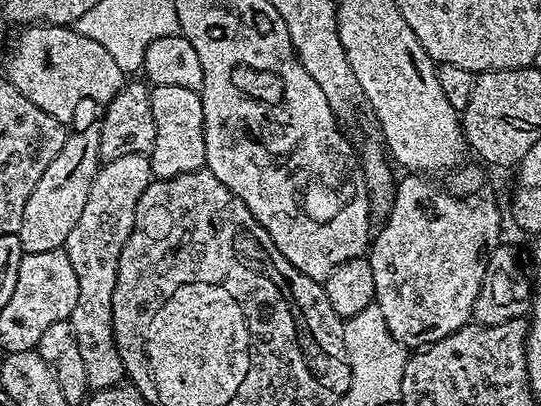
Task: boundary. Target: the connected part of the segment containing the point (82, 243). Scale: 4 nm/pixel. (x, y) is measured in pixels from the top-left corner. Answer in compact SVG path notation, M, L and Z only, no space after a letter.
M126 154L123 158L104 161L98 167L95 182L91 182L91 194L87 194L83 214L79 214L79 222L75 222L71 234L67 234L65 253L67 258L71 258L75 278L79 278L79 302L75 302L75 310L71 319L75 326L75 339L79 342L79 350L83 357L83 366L87 369L87 382L90 389L93 390L110 388L126 379L125 367L119 356L113 333L115 282L119 270L119 254L123 254L123 246L135 226L135 206L152 179L154 179L153 167L149 165L148 155Z

